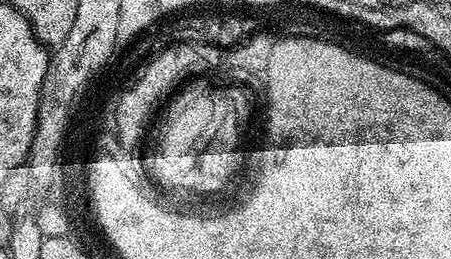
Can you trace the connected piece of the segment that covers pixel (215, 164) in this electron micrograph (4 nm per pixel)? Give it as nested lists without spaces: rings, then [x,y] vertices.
[[[191,84],[185,87],[169,104],[166,108],[152,138],[145,150],[145,156],[143,158],[143,164],[148,174],[161,186],[167,188],[173,188],[175,190],[185,190],[187,192],[197,192],[199,194],[211,194],[219,191],[229,180],[235,170],[235,162],[237,160],[237,154],[235,152],[237,148],[237,142],[239,140],[239,134],[241,128],[244,126],[249,116],[249,98],[246,89],[244,87],[238,87],[234,91],[228,91],[227,89],[219,88],[216,84]]]

